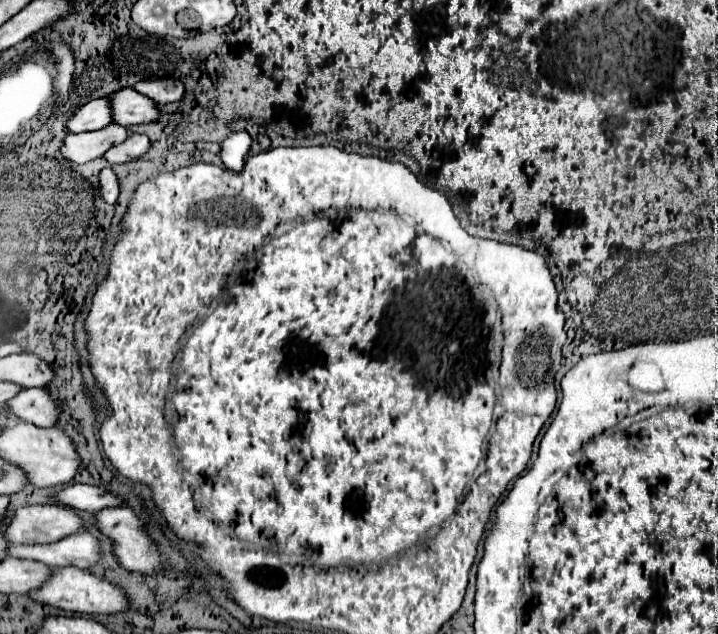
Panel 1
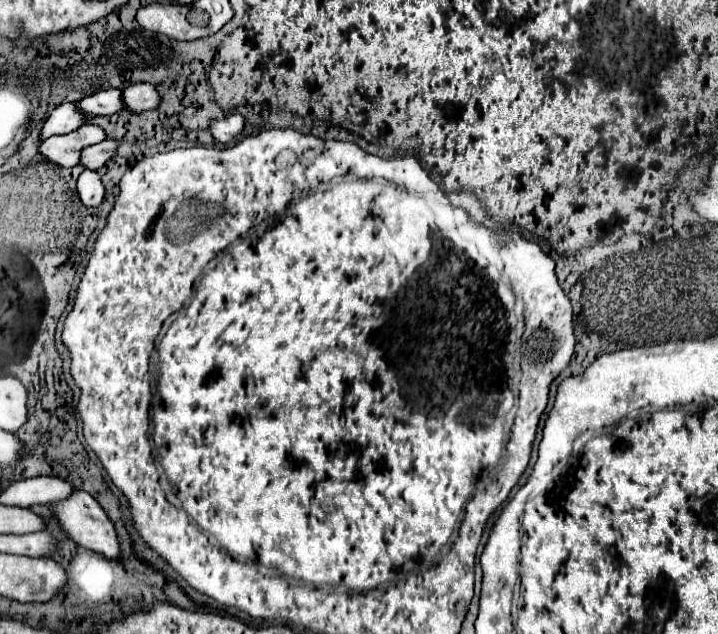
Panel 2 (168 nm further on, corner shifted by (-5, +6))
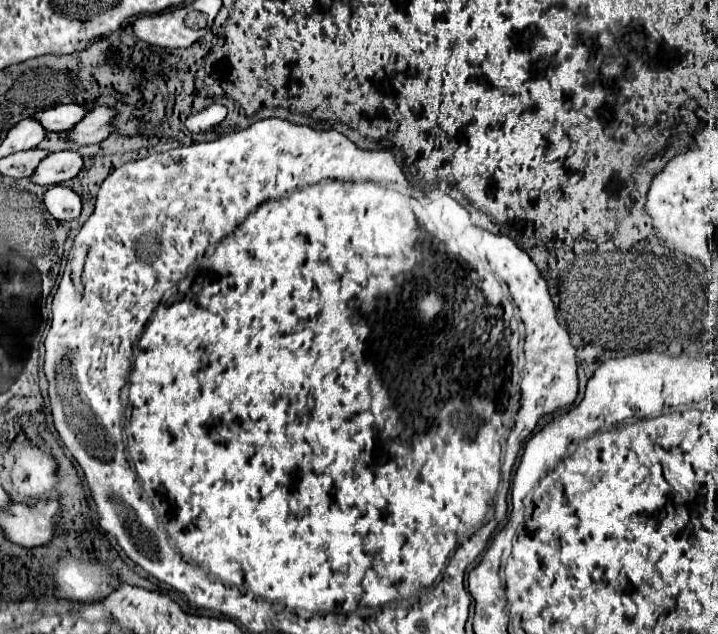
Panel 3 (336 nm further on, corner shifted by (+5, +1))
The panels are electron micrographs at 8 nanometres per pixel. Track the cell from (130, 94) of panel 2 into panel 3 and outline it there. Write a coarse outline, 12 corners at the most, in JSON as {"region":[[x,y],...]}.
{"region":[[99,105],[67,133],[79,145],[113,133],[117,111]]}

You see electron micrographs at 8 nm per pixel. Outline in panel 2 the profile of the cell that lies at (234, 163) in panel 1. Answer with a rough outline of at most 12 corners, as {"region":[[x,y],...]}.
{"region":[[229,114],[211,120],[217,142],[229,144],[243,130],[245,118]]}

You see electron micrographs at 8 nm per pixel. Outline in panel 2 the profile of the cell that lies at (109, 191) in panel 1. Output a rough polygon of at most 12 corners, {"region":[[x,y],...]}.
{"region":[[83,170],[77,196],[87,208],[103,202],[105,186],[99,174]]}

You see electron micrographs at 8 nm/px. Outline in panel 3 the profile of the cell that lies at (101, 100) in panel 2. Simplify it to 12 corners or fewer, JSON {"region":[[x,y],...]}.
{"region":[[57,105],[39,111],[47,131],[65,131],[77,125],[87,111],[83,105]]}

